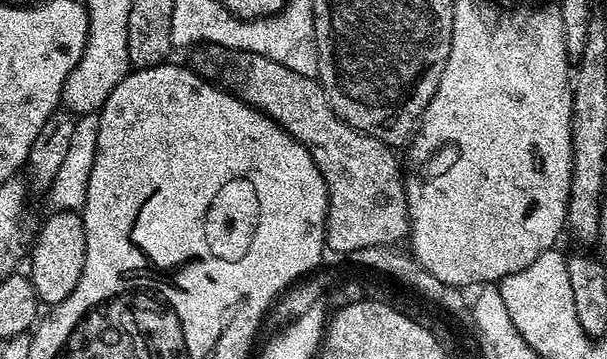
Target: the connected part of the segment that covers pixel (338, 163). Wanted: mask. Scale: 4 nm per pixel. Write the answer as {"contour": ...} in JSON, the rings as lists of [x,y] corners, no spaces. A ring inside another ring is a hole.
{"contour":[[[198,45],[189,52],[189,66],[193,71],[209,79],[211,83],[229,91],[240,101],[250,107],[263,111],[268,118],[276,121],[278,126],[284,128],[316,161],[316,169],[326,182],[326,191],[330,194],[330,210],[326,212],[326,226],[324,238],[327,248],[338,255],[353,256],[354,252],[365,247],[384,247],[398,245],[407,238],[410,230],[410,214],[406,209],[406,184],[404,171],[400,166],[393,150],[379,139],[363,131],[355,131],[344,120],[338,118],[334,108],[322,92],[322,85],[315,77],[304,77],[304,73],[292,73],[288,65],[280,65],[280,61],[272,61],[270,57],[260,57],[256,53],[247,51],[226,51],[222,47]]]}

